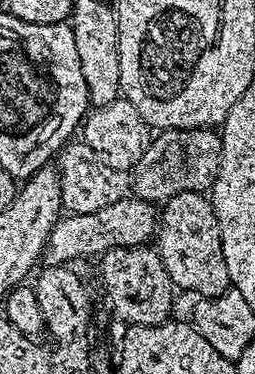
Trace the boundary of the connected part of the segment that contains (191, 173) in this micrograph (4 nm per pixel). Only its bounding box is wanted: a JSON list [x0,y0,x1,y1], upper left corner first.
[134,129,222,195]

